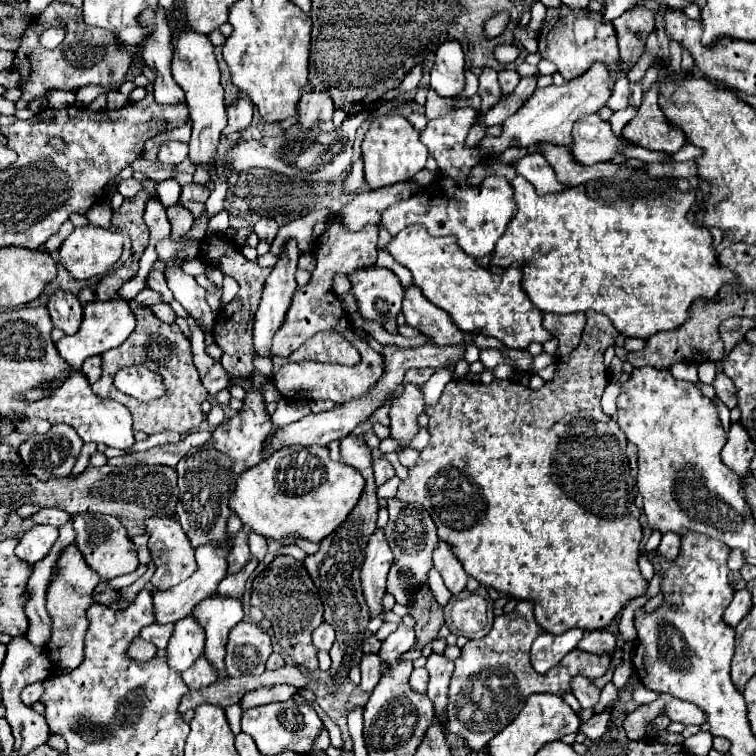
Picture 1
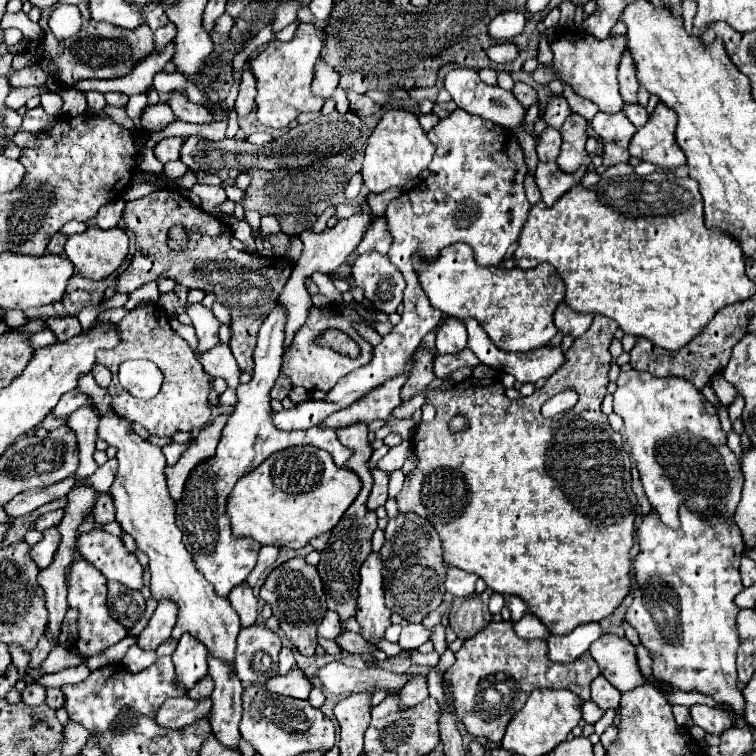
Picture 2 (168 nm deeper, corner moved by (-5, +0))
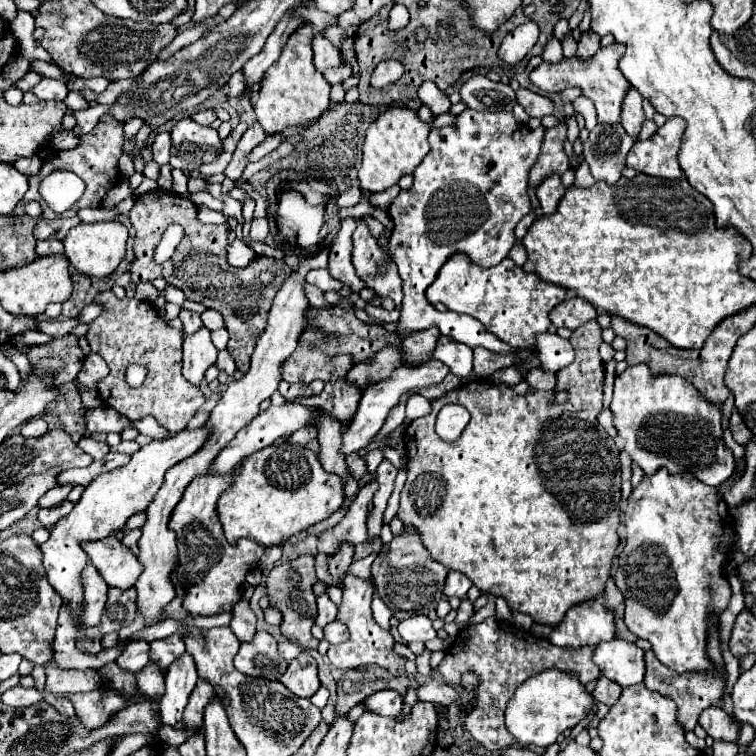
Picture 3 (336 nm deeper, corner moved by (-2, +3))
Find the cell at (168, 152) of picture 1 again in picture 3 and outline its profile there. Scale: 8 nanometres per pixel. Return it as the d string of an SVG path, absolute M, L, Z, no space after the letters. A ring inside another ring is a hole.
M166 131L158 133L156 141L152 145L152 151L154 151L154 161L158 165L166 165L170 159L170 133L166 133Z

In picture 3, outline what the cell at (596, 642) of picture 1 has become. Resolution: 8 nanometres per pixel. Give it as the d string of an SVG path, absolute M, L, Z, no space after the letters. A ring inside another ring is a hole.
M612 639L596 647L594 663L602 675L616 681L620 687L638 685L644 681L644 651L624 639Z

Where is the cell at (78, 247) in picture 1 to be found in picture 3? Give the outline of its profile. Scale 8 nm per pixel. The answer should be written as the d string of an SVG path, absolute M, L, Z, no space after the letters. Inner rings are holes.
M98 221L98 223L80 223L74 227L66 239L66 257L74 265L78 273L90 275L90 277L108 277L116 271L116 267L122 263L126 255L126 241L128 241L128 229L120 221Z

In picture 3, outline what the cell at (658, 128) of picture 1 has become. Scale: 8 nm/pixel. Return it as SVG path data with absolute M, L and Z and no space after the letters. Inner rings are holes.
M674 117L668 119L664 127L648 141L638 141L628 153L626 165L638 173L660 177L660 179L680 179L682 169L678 165L678 149L682 143L682 133L686 121Z

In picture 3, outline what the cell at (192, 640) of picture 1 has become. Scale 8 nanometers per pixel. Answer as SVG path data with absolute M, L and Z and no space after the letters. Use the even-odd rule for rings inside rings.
M184 653L182 657L178 657L168 673L166 673L166 681L164 681L164 695L160 699L160 715L162 715L162 723L170 725L174 729L182 729L186 731L186 737L192 737L192 733L202 731L200 727L186 727L182 713L186 707L186 701L194 689L198 681L198 673L196 673L196 665L192 661L192 657L188 653Z

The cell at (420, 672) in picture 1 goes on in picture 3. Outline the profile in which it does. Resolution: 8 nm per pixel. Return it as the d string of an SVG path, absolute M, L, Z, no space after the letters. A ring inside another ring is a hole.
M386 689L372 693L362 701L362 705L366 705L366 711L370 713L378 713L382 717L396 717L402 711L402 697L396 691Z

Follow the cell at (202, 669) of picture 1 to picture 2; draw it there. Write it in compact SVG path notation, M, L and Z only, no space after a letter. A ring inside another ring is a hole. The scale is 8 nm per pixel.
M207 674L205 678L201 678L201 680L187 692L187 696L201 700L201 698L205 698L205 696L211 696L211 692L213 692L213 680L211 680L211 676Z

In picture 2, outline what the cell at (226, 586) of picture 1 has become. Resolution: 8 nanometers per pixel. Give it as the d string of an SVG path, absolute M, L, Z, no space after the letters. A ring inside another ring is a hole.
M241 582L227 598L231 606L237 610L241 618L241 626L251 626L257 620L257 598L253 594L253 588L247 582Z

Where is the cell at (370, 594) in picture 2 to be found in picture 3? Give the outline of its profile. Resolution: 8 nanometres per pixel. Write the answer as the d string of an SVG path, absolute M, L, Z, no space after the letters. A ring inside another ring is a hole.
M346 575L344 577L344 597L342 597L342 603L338 607L338 615L336 619L342 621L348 631L350 631L350 643L342 643L342 645L330 645L328 649L328 659L334 667L338 669L358 669L358 667L368 667L368 665L378 665L378 667L384 667L388 669L394 677L398 675L406 675L404 671L404 663L406 659L398 653L394 653L394 637L388 629L382 629L374 617L372 617L372 609L370 609L370 603L372 603L372 585L358 579L358 577L352 577L352 575Z

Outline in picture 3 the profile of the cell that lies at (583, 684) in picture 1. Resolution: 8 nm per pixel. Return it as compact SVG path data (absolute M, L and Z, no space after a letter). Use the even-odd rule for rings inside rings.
M602 677L602 679L598 681L598 685L596 685L596 689L594 689L592 695L596 697L598 703L606 703L608 707L612 707L612 705L618 701L620 693L622 693L622 687L620 687L618 683Z

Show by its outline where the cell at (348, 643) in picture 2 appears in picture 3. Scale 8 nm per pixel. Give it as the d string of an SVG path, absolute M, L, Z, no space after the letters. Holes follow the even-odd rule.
M332 621L330 625L324 627L324 639L328 643L344 643L344 641L348 641L346 625L340 623L340 621Z

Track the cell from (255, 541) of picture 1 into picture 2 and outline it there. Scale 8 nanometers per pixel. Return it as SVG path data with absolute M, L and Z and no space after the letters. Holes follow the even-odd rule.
M261 546L261 550L259 550L259 560L257 560L257 564L255 564L251 576L247 578L251 586L255 586L257 580L259 580L259 576L275 562L277 554L279 554L279 548L277 548L277 546Z

